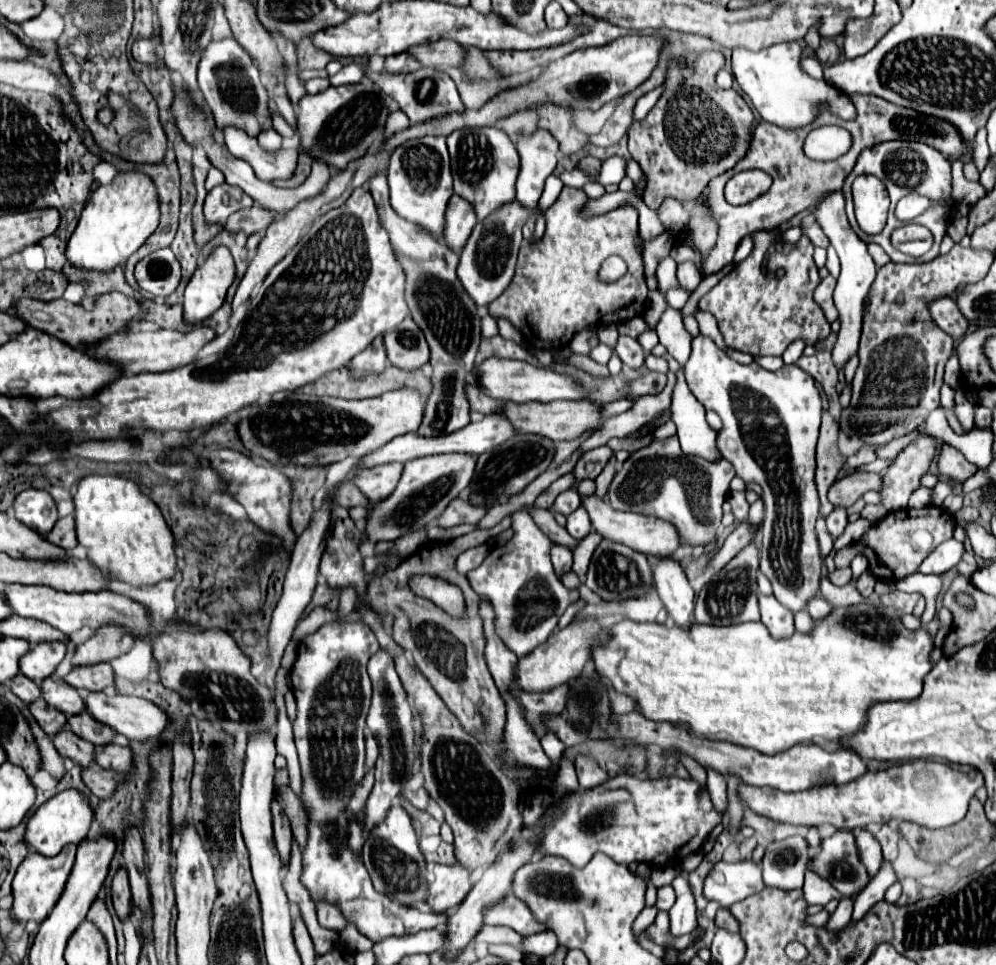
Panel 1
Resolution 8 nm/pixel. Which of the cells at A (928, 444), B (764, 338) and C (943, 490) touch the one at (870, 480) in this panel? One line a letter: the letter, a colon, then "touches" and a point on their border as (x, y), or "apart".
A: touches (882, 483)
B: apart
C: apart

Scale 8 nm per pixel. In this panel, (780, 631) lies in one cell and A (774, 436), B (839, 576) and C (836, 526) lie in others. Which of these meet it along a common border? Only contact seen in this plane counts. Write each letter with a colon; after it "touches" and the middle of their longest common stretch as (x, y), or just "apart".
A: touches (782, 604)
B: apart
C: apart

